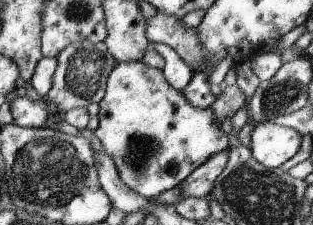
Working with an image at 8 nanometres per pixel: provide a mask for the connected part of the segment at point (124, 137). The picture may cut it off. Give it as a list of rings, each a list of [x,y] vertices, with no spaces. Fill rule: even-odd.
[[[142,61],[119,62],[111,70],[96,116],[98,126],[94,130],[95,137],[99,139],[104,153],[113,160],[120,180],[148,200],[173,189],[209,157],[228,147],[226,134],[216,124],[212,109],[189,105],[185,96],[167,83],[160,69],[153,69]]]

